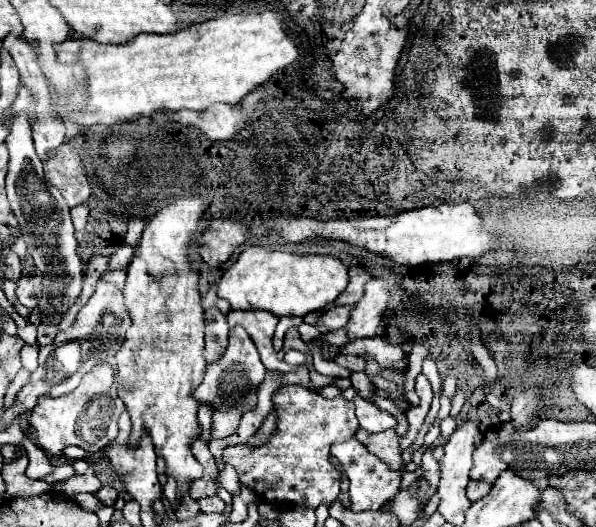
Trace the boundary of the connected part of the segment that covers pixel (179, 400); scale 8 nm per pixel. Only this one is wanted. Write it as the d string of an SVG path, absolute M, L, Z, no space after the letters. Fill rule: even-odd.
M178 198L170 204L166 204L164 208L160 208L160 212L144 226L144 234L142 234L142 244L140 248L136 248L136 256L128 268L128 278L126 278L126 288L124 288L124 298L126 298L126 308L130 312L130 318L132 318L132 326L128 328L126 332L126 340L120 348L120 352L116 354L116 364L118 364L118 396L122 398L122 402L126 404L128 408L128 414L132 418L132 432L130 432L130 438L128 438L128 446L132 448L138 448L140 446L140 440L144 436L150 436L152 442L154 442L154 450L158 456L162 456L164 460L168 460L168 476L174 478L178 482L178 498L176 502L180 504L182 496L190 490L190 482L202 478L202 464L194 458L190 446L198 440L202 428L198 424L198 418L196 418L196 412L198 412L198 400L194 398L194 390L196 386L200 386L200 382L204 380L204 370L206 370L206 360L202 356L202 350L204 350L204 310L200 306L200 292L198 292L198 272L194 272L190 268L190 262L186 258L186 250L190 246L190 242L198 236L198 222L200 222L200 216L204 212L204 204L200 198Z

